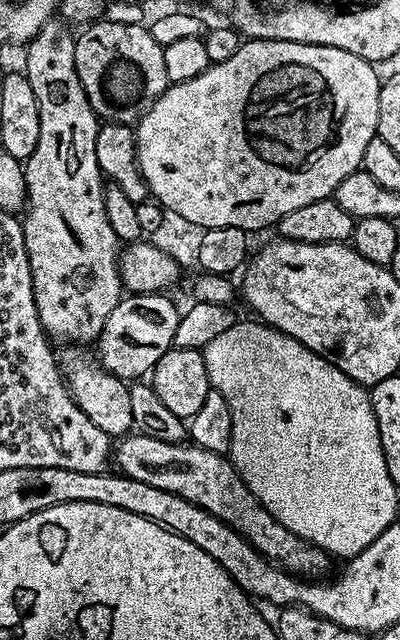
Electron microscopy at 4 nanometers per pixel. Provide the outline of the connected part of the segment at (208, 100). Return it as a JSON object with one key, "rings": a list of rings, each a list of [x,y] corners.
{"rings":[[[244,39],[239,45],[237,54],[232,54],[229,58],[225,58],[225,62],[211,63],[201,74],[197,74],[197,78],[189,78],[185,82],[177,82],[176,84],[168,83],[166,90],[151,103],[147,113],[134,125],[136,158],[139,163],[140,173],[147,184],[148,193],[154,197],[163,209],[181,214],[188,221],[195,222],[206,229],[216,228],[217,226],[237,226],[248,234],[255,234],[258,228],[267,228],[270,224],[271,227],[278,225],[279,220],[285,218],[285,214],[293,214],[293,210],[298,210],[300,206],[309,206],[309,202],[317,202],[318,200],[334,197],[337,186],[341,186],[341,182],[345,182],[345,178],[349,178],[349,174],[360,171],[363,155],[365,154],[365,146],[369,146],[369,142],[379,131],[379,86],[381,76],[375,73],[375,68],[376,65],[370,60],[363,60],[357,54],[349,54],[345,50],[334,48],[333,46],[325,46],[324,44],[302,44],[301,42],[289,42],[288,40]]]}

